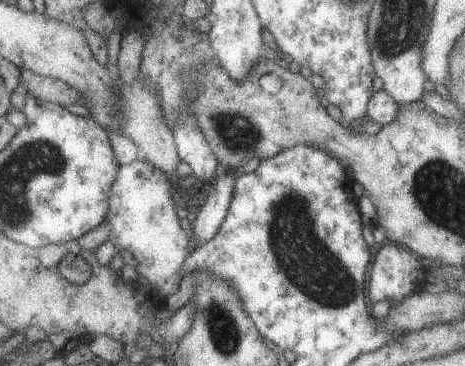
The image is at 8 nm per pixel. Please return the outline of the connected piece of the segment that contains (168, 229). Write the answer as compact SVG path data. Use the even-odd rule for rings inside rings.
M143 157L120 166L111 191L110 212L106 216L111 227L108 240L117 244L124 263L134 266L163 298L179 292L181 270L193 252L188 228L177 218L177 207L171 180L164 170Z

